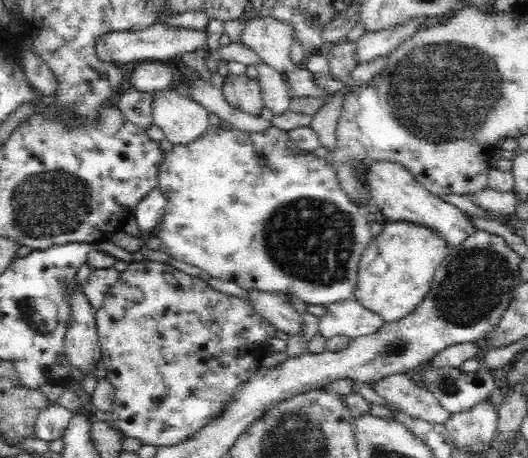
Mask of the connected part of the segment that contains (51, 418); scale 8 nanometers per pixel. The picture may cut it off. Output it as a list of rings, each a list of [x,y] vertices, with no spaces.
[[[51,404],[44,409],[35,423],[34,436],[42,441],[51,442],[62,438],[73,413],[61,404]]]

